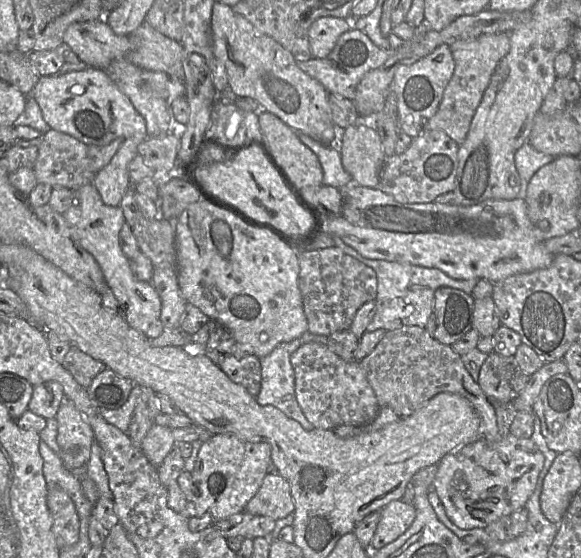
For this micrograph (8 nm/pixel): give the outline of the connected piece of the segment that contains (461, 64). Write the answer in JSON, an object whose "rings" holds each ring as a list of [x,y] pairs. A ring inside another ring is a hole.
{"rings":[[[488,33],[471,40],[457,41],[450,48],[455,62],[454,72],[436,114],[426,121],[425,126],[444,131],[460,145],[467,136],[473,116],[496,66],[510,50],[510,38],[508,33]]]}

